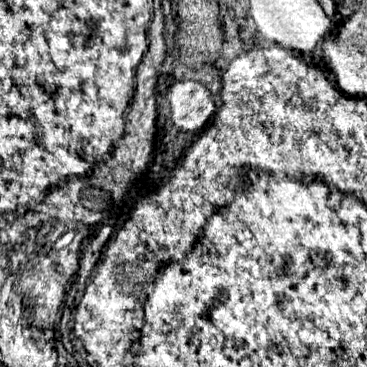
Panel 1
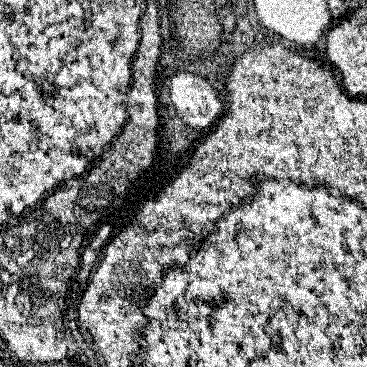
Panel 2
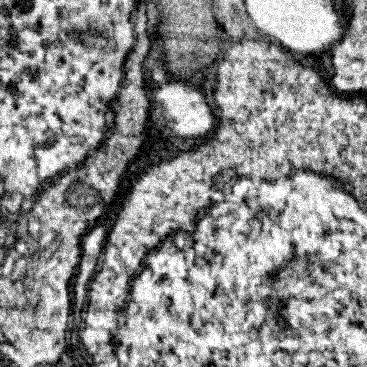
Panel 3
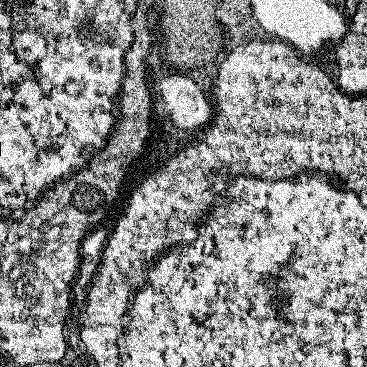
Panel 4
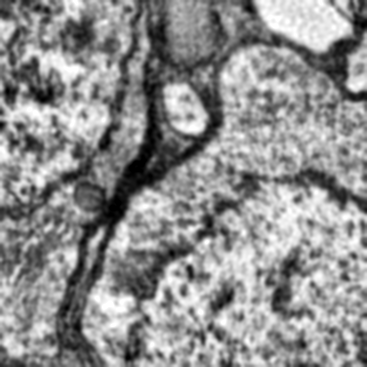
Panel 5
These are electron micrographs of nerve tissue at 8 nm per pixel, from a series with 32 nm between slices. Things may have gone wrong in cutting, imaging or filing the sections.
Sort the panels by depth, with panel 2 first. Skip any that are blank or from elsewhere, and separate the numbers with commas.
2, 1, 5, 4, 3

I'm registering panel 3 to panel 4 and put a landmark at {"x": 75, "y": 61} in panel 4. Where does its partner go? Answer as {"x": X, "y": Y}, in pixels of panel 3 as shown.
{"x": 75, "y": 64}

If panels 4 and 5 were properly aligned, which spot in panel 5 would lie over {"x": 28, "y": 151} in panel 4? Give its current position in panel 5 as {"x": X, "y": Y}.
{"x": 27, "y": 152}

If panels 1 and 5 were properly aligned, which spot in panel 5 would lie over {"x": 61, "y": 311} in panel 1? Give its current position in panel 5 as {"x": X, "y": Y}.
{"x": 65, "y": 302}

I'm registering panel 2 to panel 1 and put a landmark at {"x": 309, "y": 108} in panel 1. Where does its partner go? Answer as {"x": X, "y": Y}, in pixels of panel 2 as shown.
{"x": 312, "y": 110}

